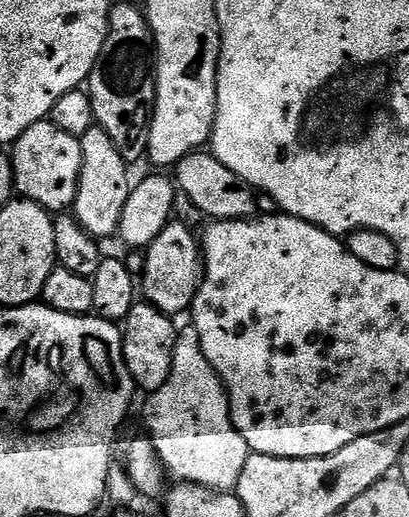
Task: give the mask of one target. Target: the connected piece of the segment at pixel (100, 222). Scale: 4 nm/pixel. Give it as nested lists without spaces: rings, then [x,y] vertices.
[[[98,124],[79,137],[81,144],[81,176],[77,184],[77,196],[73,207],[73,217],[82,230],[96,240],[104,240],[119,229],[121,212],[125,212],[125,200],[129,200],[133,178],[127,175],[129,164],[117,152],[109,132]]]

